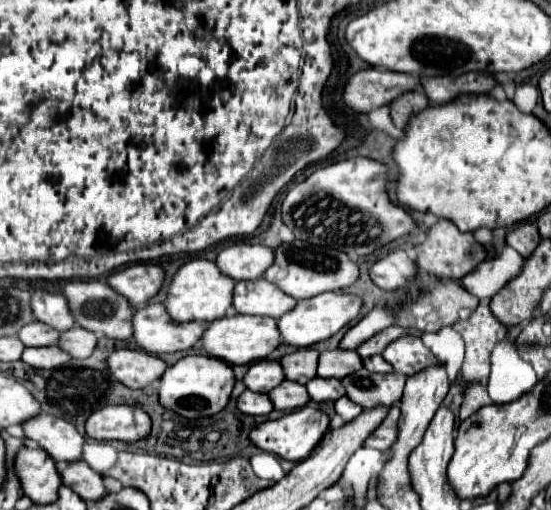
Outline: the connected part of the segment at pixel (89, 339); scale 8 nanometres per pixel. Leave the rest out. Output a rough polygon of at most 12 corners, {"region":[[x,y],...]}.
{"region":[[73,327],[61,333],[59,347],[71,357],[87,359],[97,335]]}

